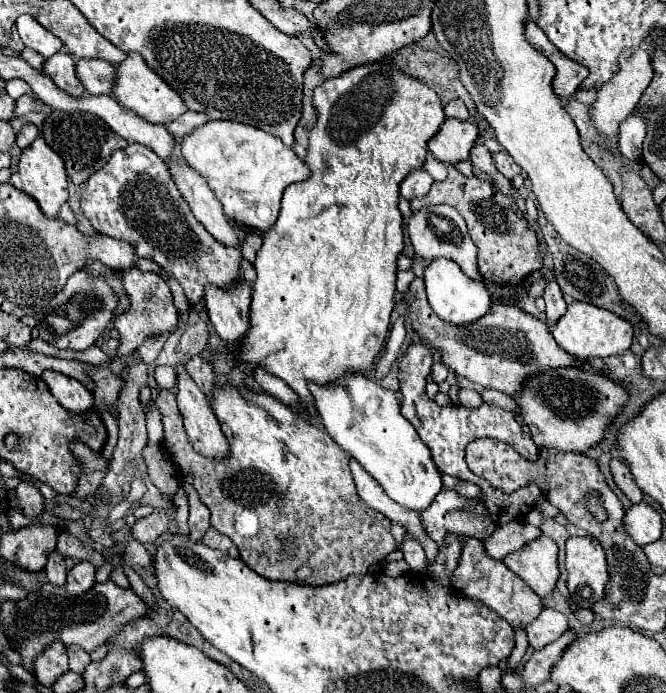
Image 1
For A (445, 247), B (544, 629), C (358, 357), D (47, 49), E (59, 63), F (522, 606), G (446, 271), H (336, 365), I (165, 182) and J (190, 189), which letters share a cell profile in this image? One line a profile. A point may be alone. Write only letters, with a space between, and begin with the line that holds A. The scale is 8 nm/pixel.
A
B
C H
D
E
F
G
I
J

